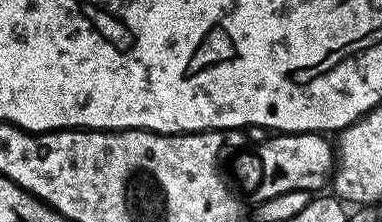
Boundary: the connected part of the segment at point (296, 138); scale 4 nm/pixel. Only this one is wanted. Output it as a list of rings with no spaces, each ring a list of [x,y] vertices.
[[[282,133],[269,137],[258,149],[262,170],[260,185],[252,194],[255,202],[267,201],[288,191],[306,191],[314,195],[331,184],[336,172],[336,145],[329,136],[321,133]]]

